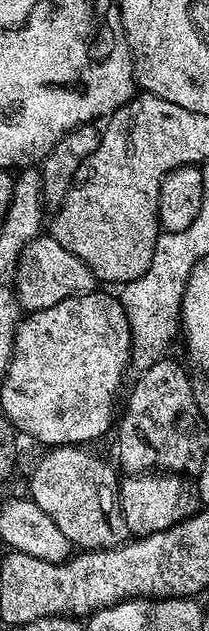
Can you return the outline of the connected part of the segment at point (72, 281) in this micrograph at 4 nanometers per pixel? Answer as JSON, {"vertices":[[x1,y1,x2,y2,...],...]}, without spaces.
{"vertices":[[41,233,37,238,22,249,21,257,17,263,16,296,20,302,20,310,28,313,39,309,51,309,51,305,59,305,72,295,85,295,98,286,97,280,75,257,75,253,67,253,59,241,53,239,52,234]]}

